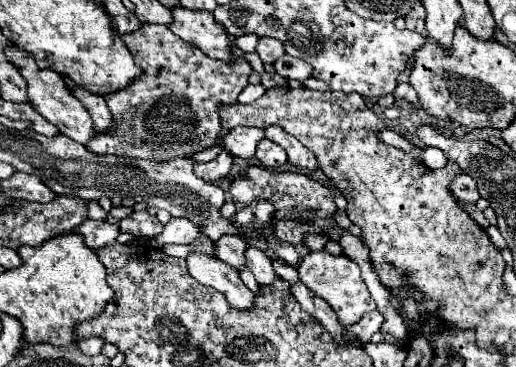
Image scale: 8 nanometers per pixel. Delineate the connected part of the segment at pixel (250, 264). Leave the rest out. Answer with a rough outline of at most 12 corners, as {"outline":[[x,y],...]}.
{"outline":[[256,247],[244,253],[246,267],[260,285],[272,285],[270,257]]}

